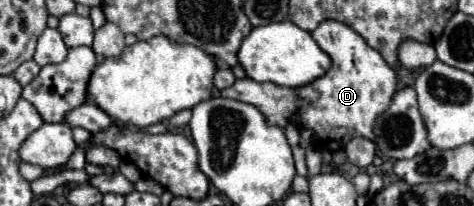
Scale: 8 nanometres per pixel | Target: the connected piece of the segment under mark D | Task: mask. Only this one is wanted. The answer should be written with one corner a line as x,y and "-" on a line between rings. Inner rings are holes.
322,21
312,39
318,47
330,55
332,67
312,83
302,87
280,87
274,83
258,83
250,77
236,79
232,87
222,89
222,97
244,101
264,113
268,125
286,129
288,123
298,129
314,131
312,147
318,151
340,151
350,139
364,137
374,141
376,117
388,109
392,95
396,93
396,73
388,67
382,55
372,49
356,31
340,21

